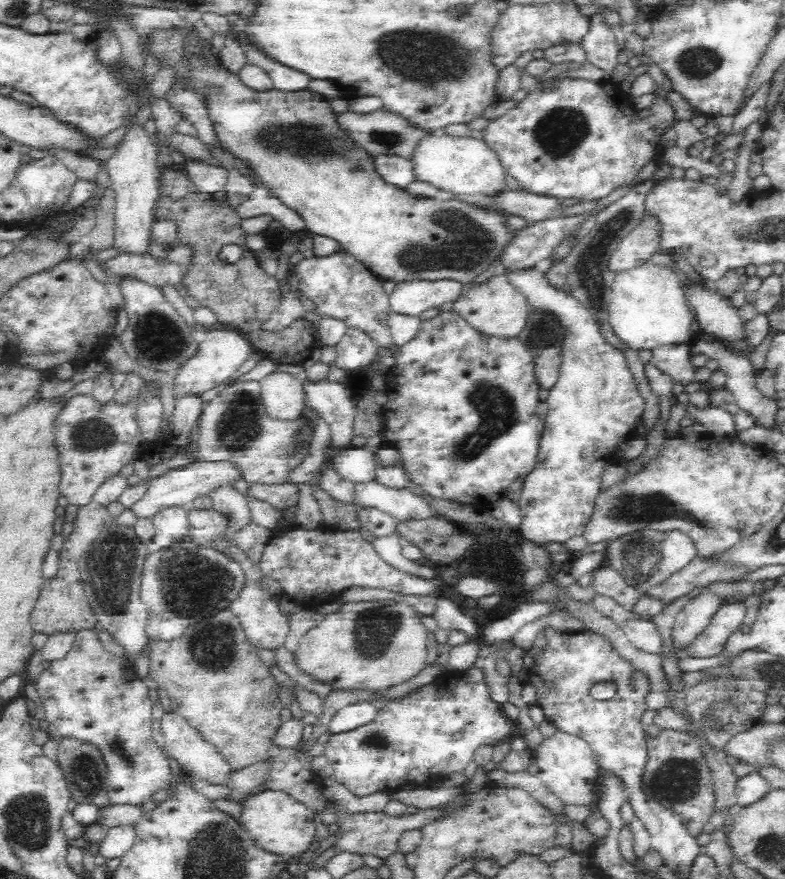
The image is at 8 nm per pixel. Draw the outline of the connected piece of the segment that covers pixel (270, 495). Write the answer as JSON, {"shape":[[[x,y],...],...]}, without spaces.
{"shape":[[[286,481],[280,484],[252,483],[250,484],[250,493],[252,493],[252,496],[279,508],[281,511],[296,506],[298,500],[300,500],[300,487]]]}

